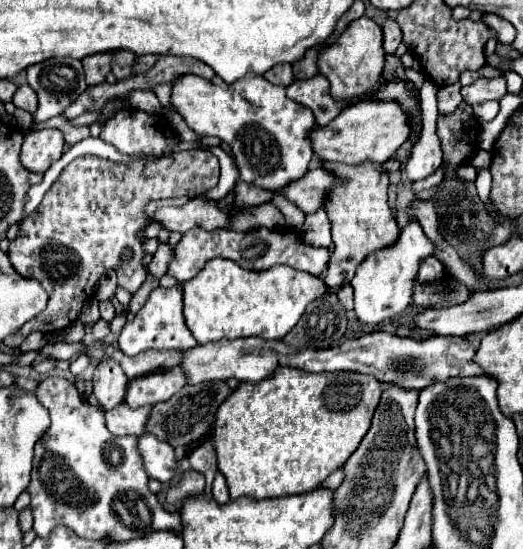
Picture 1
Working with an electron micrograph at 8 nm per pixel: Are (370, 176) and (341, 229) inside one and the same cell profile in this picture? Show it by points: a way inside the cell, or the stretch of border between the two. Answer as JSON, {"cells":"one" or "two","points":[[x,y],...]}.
{"cells":"one","points":[[360,206]]}

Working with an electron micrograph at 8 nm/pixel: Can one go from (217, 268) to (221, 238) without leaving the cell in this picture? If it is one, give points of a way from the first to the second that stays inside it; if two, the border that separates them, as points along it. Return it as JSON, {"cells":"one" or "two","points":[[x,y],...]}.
{"cells":"two","points":[[181,284],[193,279],[204,269],[208,261],[215,258],[235,261],[240,267],[254,271],[271,269],[273,266]]}

